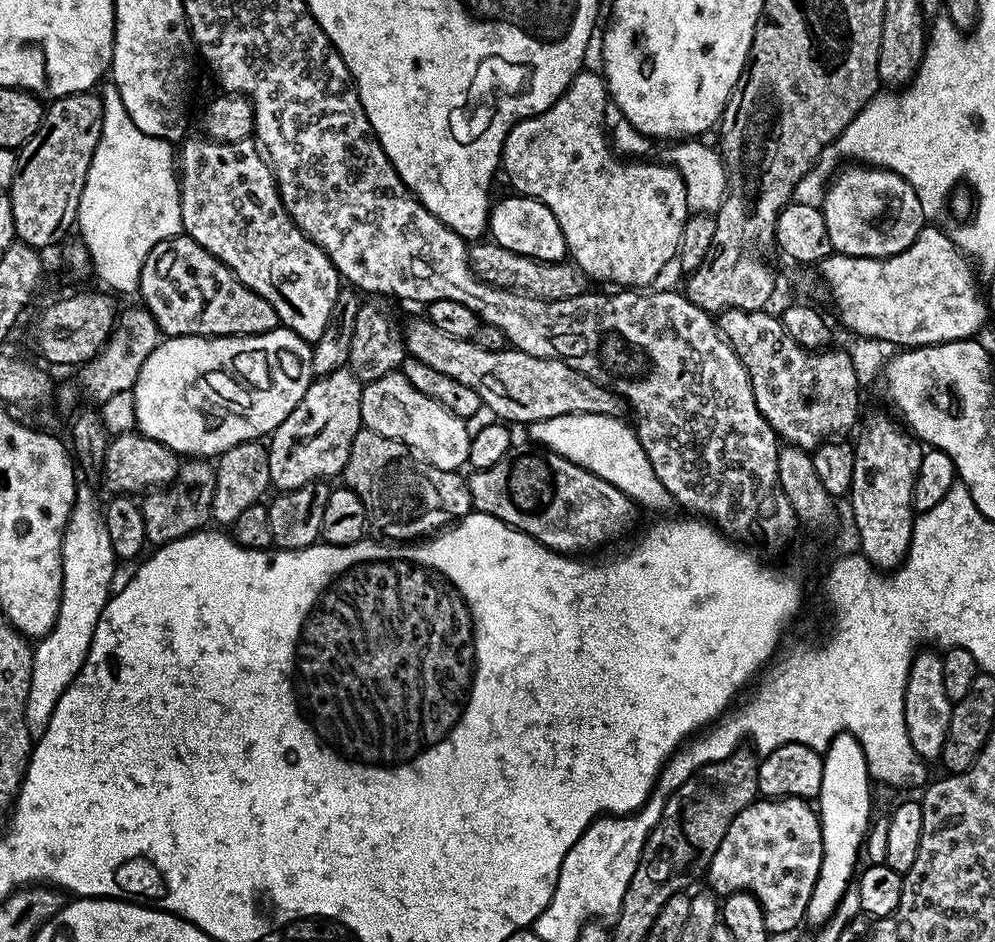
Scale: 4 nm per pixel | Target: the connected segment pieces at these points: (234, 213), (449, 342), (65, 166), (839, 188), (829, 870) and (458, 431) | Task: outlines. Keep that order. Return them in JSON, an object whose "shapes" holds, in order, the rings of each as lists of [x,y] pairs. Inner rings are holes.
{"shapes":[[[[207,138],[187,140],[183,141],[183,144],[185,143],[184,149],[181,152],[179,149],[178,152],[178,179],[180,181],[183,235],[189,236],[191,240],[198,242],[198,246],[202,246],[207,252],[214,254],[214,258],[221,260],[247,288],[254,290],[262,298],[266,298],[266,302],[270,302],[270,306],[274,306],[276,319],[283,327],[288,328],[291,332],[298,334],[302,339],[309,342],[322,338],[322,330],[326,330],[326,322],[330,322],[334,302],[338,298],[342,287],[342,277],[340,271],[334,266],[334,262],[330,262],[328,255],[293,222],[291,214],[286,210],[286,206],[280,197],[280,191],[276,185],[276,175],[272,173],[272,165],[268,163],[262,155],[261,149],[251,139],[239,140],[238,142],[222,142],[221,140],[209,140]]],[[[427,318],[412,320],[403,325],[405,349],[411,359],[426,362],[426,366],[470,386],[478,394],[482,404],[490,406],[501,421],[527,426],[539,420],[558,418],[562,414],[602,414],[619,417],[622,400],[611,388],[594,378],[574,370],[565,360],[547,360],[515,350],[488,350],[476,346],[471,340],[454,338],[438,330]]],[[[95,91],[58,96],[45,107],[38,130],[34,130],[30,139],[18,149],[16,173],[12,179],[12,187],[6,192],[14,214],[14,230],[19,243],[45,250],[51,244],[59,245],[68,236],[66,234],[71,228],[73,231],[82,190],[86,186],[86,174],[90,170],[90,162],[102,134],[103,117],[104,101]]],[[[848,166],[848,168],[843,172],[843,170],[837,171],[833,175],[830,183],[824,189],[824,199],[822,201],[822,211],[824,217],[826,218],[826,231],[830,234],[830,242],[832,243],[833,253],[842,256],[869,256],[875,260],[885,260],[888,256],[893,256],[898,254],[902,250],[906,250],[910,247],[914,241],[918,238],[920,229],[925,227],[926,217],[922,206],[918,202],[918,194],[914,194],[914,190],[907,182],[898,174],[889,172],[886,168],[874,168],[871,166]]],[[[840,732],[828,743],[828,749],[822,755],[824,769],[818,797],[818,815],[824,843],[824,857],[818,882],[814,886],[814,894],[810,894],[808,903],[806,920],[809,925],[816,924],[812,926],[827,924],[831,916],[836,913],[840,899],[849,892],[850,885],[858,872],[856,859],[861,859],[862,845],[874,819],[872,792],[868,789],[870,777],[866,766],[866,754],[858,738],[854,738],[848,732]]],[[[403,371],[387,372],[382,378],[367,381],[363,385],[360,393],[360,423],[380,436],[402,442],[417,456],[438,466],[438,470],[460,472],[468,464],[468,451],[472,437],[468,434],[467,423],[450,410],[446,410],[446,406],[442,406],[434,398],[422,394],[422,390],[416,390],[404,376]]]]}

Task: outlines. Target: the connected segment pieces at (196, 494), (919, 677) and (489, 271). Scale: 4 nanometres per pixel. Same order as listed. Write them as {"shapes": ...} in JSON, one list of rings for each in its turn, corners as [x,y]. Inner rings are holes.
{"shapes":[[[[188,458],[180,465],[180,472],[171,484],[149,491],[140,500],[142,522],[146,522],[148,544],[169,544],[178,538],[207,529],[212,520],[216,469],[207,459]]],[[[917,651],[912,657],[910,672],[906,678],[904,691],[904,717],[906,734],[910,734],[910,746],[914,746],[917,756],[925,762],[939,761],[946,734],[950,730],[950,714],[953,700],[946,694],[942,679],[942,655],[939,651]]],[[[472,242],[467,245],[468,261],[474,274],[494,288],[509,288],[511,292],[525,292],[543,300],[561,300],[582,296],[589,291],[590,280],[582,269],[572,262],[542,262],[538,258],[526,258],[526,254],[514,254],[506,246],[494,242]]]]}

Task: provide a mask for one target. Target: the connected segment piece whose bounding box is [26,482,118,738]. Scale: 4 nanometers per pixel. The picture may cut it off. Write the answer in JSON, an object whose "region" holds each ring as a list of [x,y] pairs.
{"region":[[[84,482],[77,483],[76,501],[72,504],[68,525],[64,527],[64,541],[60,543],[62,594],[58,618],[50,631],[39,637],[32,654],[30,694],[26,698],[26,726],[33,738],[38,738],[46,726],[50,726],[58,698],[62,698],[84,665],[98,618],[113,591],[112,579],[116,576],[118,561],[110,546],[110,534],[106,534],[101,503],[96,502],[95,494],[87,486]]]}

